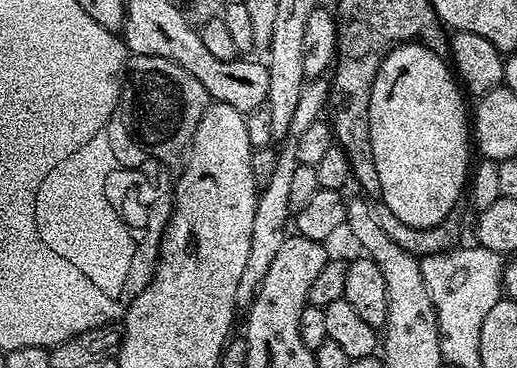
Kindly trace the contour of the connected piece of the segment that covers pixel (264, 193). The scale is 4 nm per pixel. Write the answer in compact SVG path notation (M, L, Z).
M326 75L316 76L304 83L301 98L297 102L297 111L294 112L293 122L287 131L287 136L290 138L282 141L283 149L280 147L275 157L273 178L269 178L269 182L262 185L259 192L257 210L253 214L253 238L249 238L249 262L245 262L241 282L237 282L235 303L240 309L246 310L251 307L253 298L257 294L269 266L273 263L277 250L281 250L281 242L285 239L285 233L288 231L286 228L289 228L289 221L293 216L293 210L289 206L289 186L293 179L293 170L297 170L300 165L295 153L294 140L301 138L301 134L305 134L306 128L313 126L313 122L320 119L321 113L328 107L328 85L329 80Z

